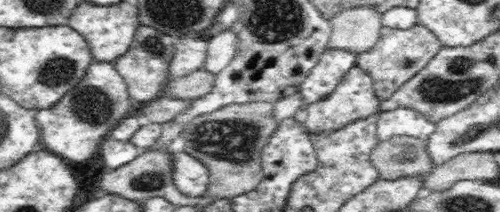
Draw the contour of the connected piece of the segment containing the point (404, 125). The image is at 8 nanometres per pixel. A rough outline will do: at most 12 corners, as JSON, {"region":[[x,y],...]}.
{"region":[[411,108],[379,111],[380,141],[426,142],[434,122]]}

